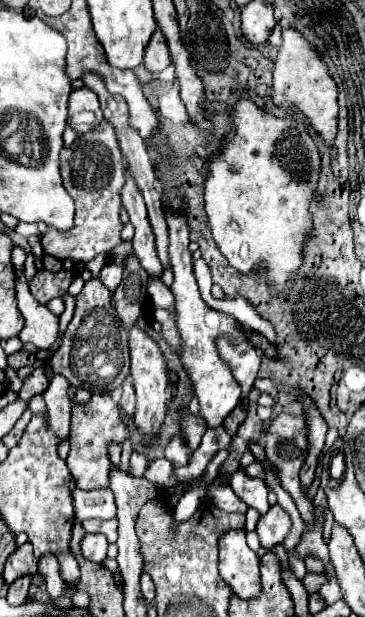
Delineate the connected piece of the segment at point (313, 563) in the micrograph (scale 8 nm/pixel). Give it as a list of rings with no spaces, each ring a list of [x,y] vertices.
[[[310,554],[305,560],[306,569],[312,573],[324,574],[326,581],[330,579],[330,576],[325,572],[325,567],[322,562],[313,554]]]

